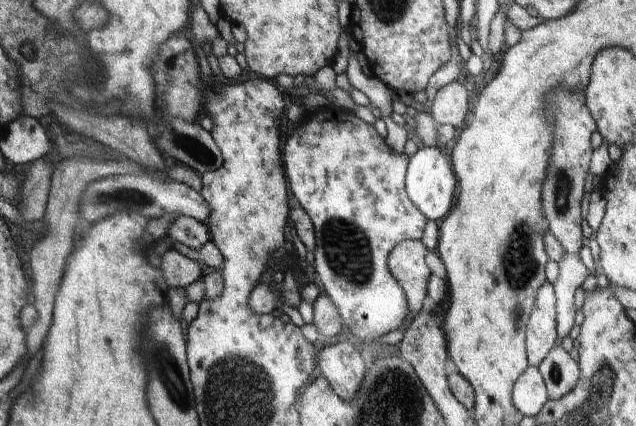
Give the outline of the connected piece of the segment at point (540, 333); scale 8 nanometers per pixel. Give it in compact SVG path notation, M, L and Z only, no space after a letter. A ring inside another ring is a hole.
M548 281L538 290L538 295L529 317L526 332L527 362L539 367L548 352L559 343L556 325L556 296Z

